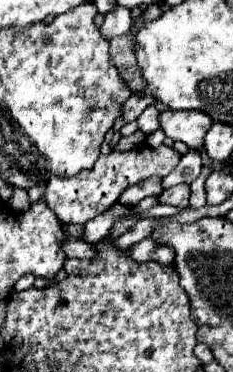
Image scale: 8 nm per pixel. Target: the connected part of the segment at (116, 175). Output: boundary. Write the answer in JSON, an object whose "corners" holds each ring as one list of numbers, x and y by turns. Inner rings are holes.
{"corners":[[139,145,131,151,111,151,107,155,101,155,93,169,81,171,73,177,51,177,49,185,45,189,45,201,47,205,57,213,57,219,67,223,87,223,89,219,101,215,107,211,113,203,117,203,119,195,133,183,149,179,149,177,167,177,179,163,181,153,177,153,173,147,161,145,157,149,149,145]]}

